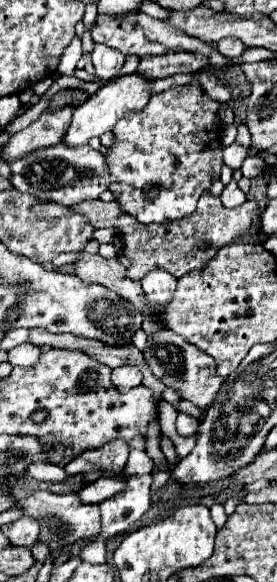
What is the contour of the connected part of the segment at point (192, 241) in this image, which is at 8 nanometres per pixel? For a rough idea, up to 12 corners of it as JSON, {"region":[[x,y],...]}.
{"region":[[256,200],[144,226],[114,202],[74,206],[94,228],[118,228],[126,276],[204,270],[260,214]]}

